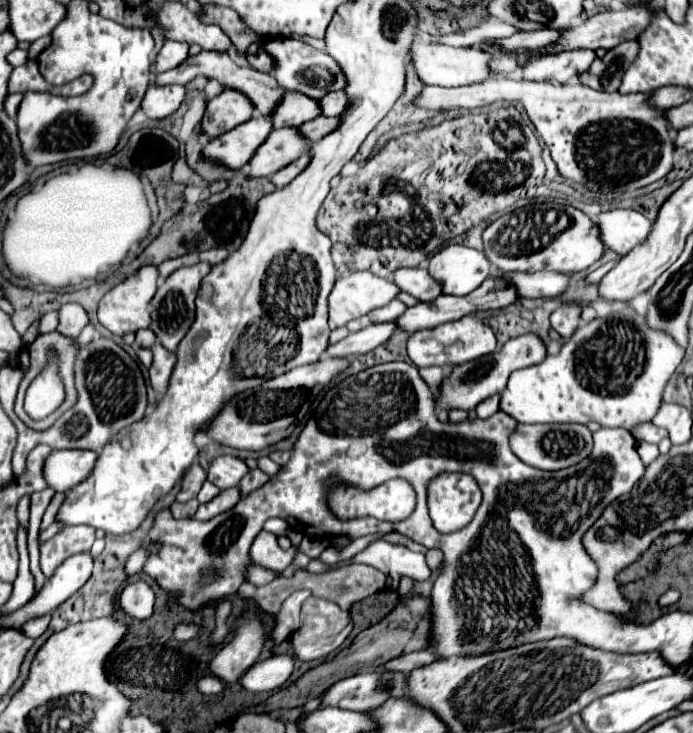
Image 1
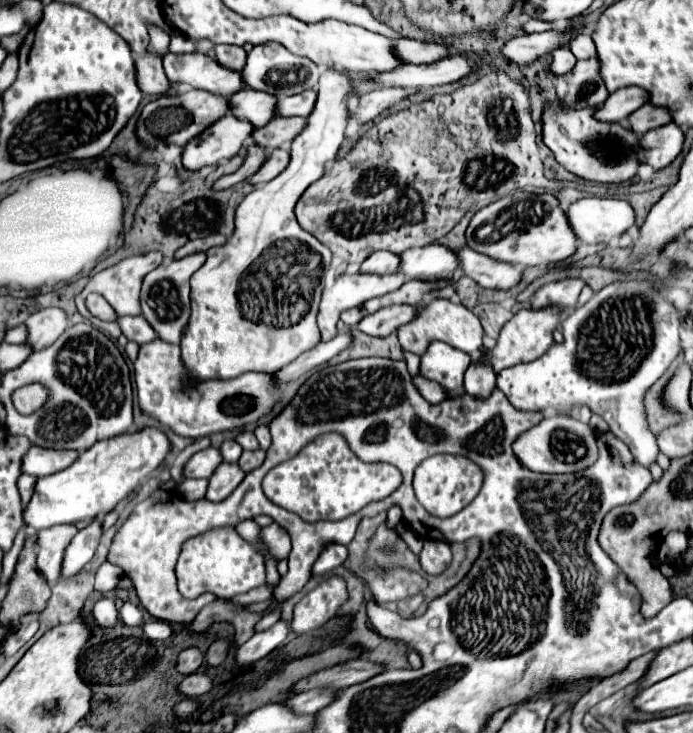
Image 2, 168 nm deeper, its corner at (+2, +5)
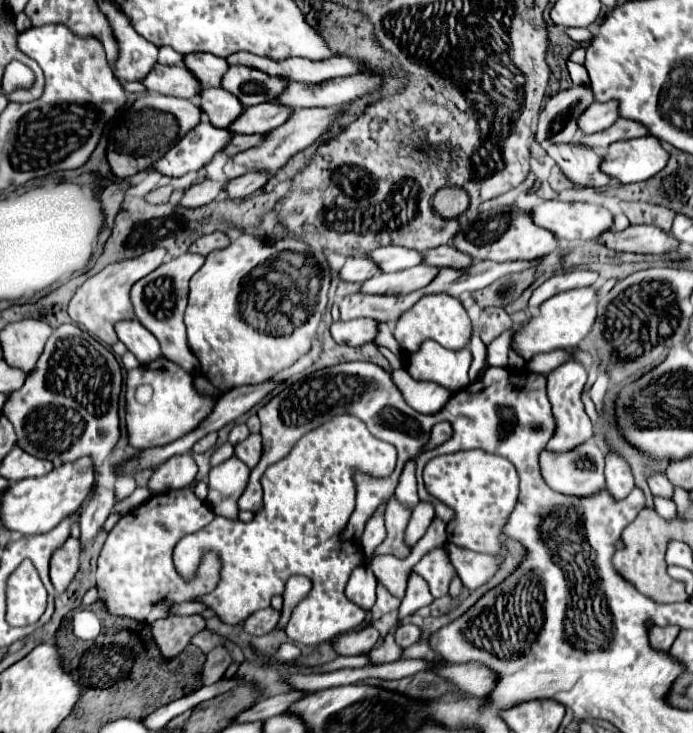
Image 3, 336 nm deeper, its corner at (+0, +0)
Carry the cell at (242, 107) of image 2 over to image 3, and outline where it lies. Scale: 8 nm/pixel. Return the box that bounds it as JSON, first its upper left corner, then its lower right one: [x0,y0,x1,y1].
[202,89,244,127]

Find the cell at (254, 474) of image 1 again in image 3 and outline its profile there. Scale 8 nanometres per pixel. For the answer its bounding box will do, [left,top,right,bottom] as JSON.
[234,435,262,469]

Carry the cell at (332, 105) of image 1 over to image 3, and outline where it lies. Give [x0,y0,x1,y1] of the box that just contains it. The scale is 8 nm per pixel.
[230,103,292,133]

